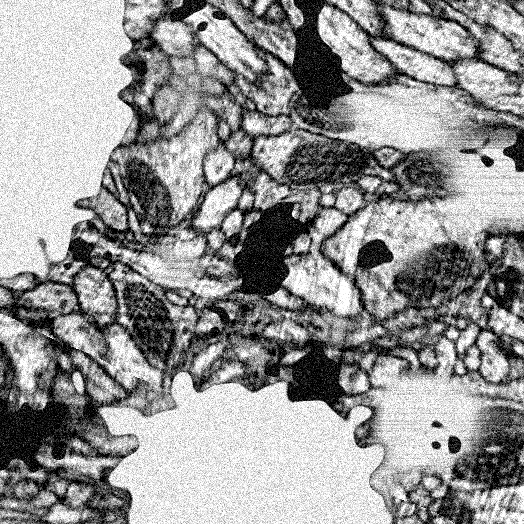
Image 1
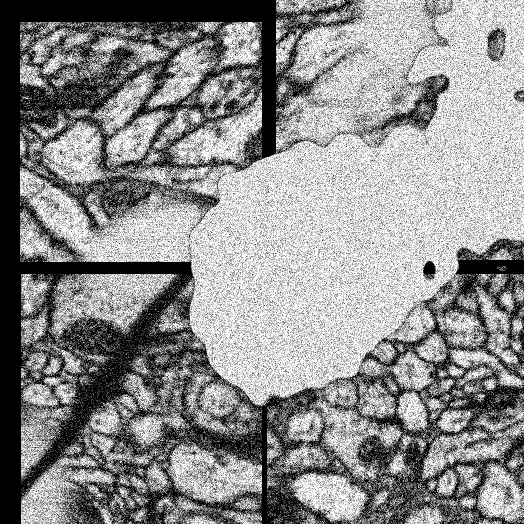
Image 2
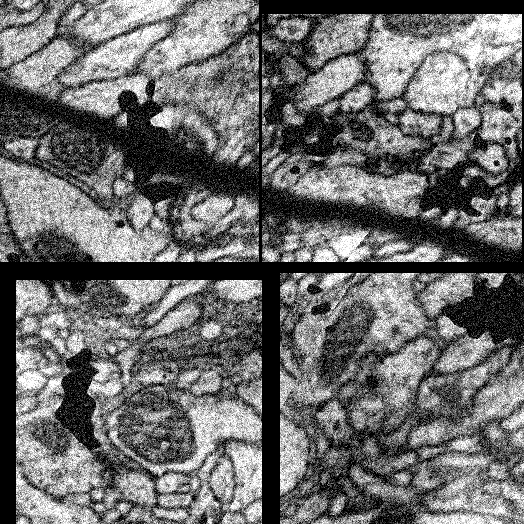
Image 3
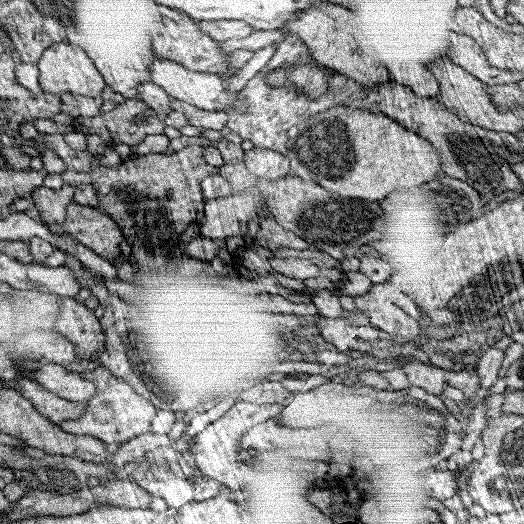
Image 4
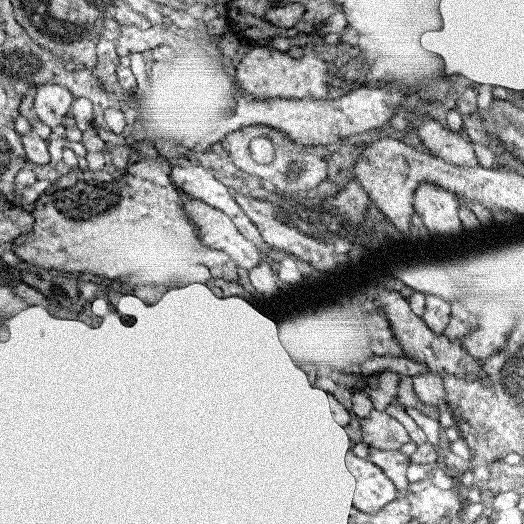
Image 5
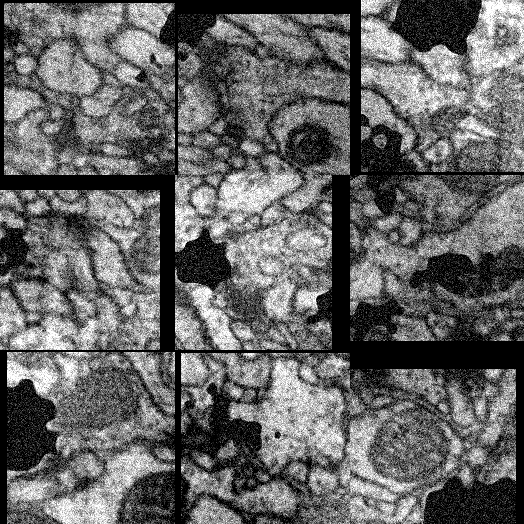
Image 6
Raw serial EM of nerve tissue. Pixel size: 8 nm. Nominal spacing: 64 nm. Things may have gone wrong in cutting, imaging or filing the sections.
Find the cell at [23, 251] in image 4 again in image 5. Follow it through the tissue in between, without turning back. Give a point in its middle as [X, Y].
[460, 323]

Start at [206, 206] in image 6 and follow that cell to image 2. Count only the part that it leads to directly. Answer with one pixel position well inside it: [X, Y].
[305, 425]

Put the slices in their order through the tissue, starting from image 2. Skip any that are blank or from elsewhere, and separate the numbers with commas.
2, 5, 1, 4, 3, 6

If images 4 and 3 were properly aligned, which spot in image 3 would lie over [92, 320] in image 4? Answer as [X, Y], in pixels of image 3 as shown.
[427, 292]

